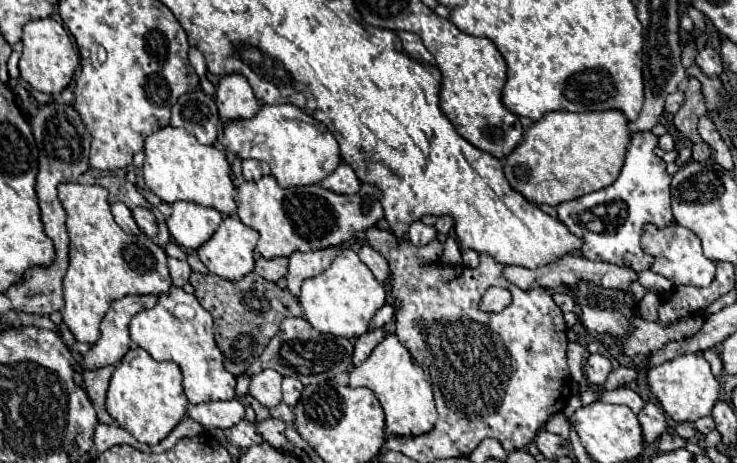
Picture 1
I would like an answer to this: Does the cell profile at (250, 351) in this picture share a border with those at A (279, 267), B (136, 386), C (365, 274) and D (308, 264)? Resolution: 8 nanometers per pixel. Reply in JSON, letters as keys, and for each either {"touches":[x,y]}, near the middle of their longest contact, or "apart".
{"A":{"touches":[263,277]},"B":"apart","C":{"touches":[300,306]},"D":{"touches":[292,292]}}

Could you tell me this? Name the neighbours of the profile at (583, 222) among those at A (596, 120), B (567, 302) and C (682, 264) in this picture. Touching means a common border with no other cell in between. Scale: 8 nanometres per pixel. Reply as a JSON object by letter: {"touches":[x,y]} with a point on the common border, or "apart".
{"A":{"touches":[604,186]},"B":"apart","C":{"touches":[641,235]}}

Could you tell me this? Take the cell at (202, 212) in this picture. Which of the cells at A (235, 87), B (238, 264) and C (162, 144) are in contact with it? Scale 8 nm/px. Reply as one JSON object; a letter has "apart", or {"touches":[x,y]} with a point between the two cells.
{"A":"apart","B":{"touches":[211,235]},"C":{"touches":[199,204]}}

